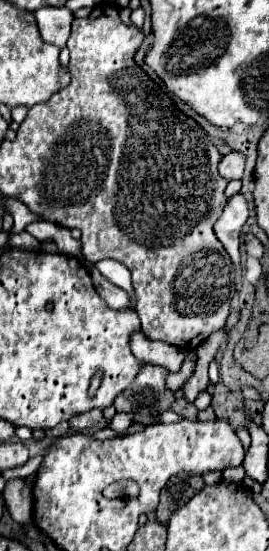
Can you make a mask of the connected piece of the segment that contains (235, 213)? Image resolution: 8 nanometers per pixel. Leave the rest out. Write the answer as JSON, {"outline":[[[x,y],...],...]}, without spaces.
{"outline":[[[235,194],[235,198],[229,198],[227,206],[223,208],[221,218],[213,226],[215,236],[223,242],[233,262],[239,262],[241,228],[247,222],[247,218],[249,218],[249,206],[241,194]]]}

